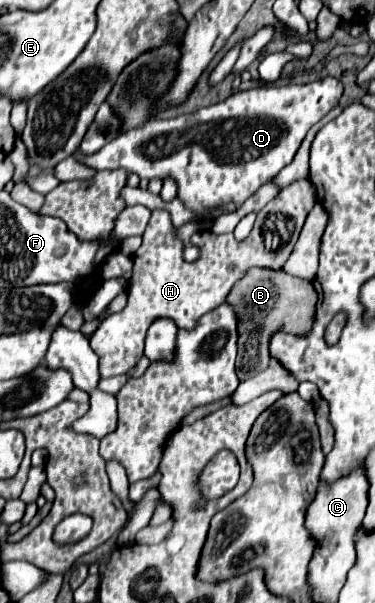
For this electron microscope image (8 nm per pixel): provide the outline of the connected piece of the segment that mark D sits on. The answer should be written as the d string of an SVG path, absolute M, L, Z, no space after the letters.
M323 78L317 82L309 82L303 86L287 84L287 86L275 86L275 88L257 88L247 90L241 94L233 94L227 100L199 108L195 114L177 116L171 120L159 120L151 118L145 122L145 126L139 126L137 130L129 130L103 146L97 154L85 156L79 150L75 150L77 162L93 168L93 170L117 170L125 168L127 172L137 174L139 178L165 178L171 176L177 182L179 198L197 214L207 214L207 210L217 208L227 202L235 202L241 206L261 184L265 184L269 178L277 176L281 168L285 168L293 156L297 154L307 130L317 124L331 108L339 104L339 98L343 94L343 84L337 78Z

